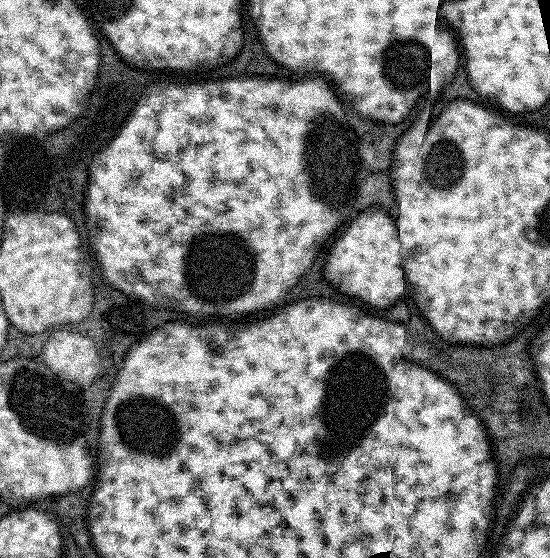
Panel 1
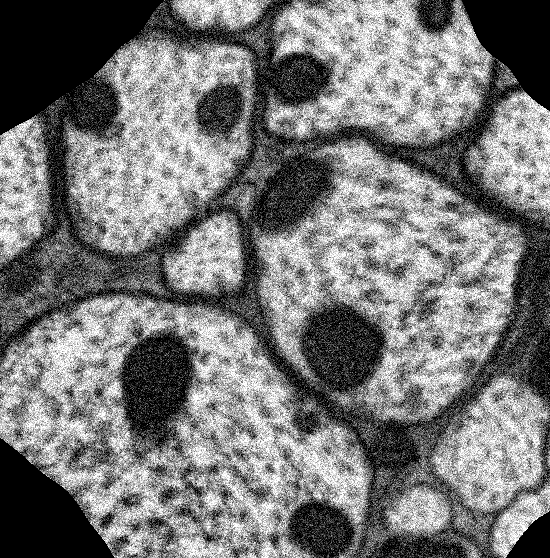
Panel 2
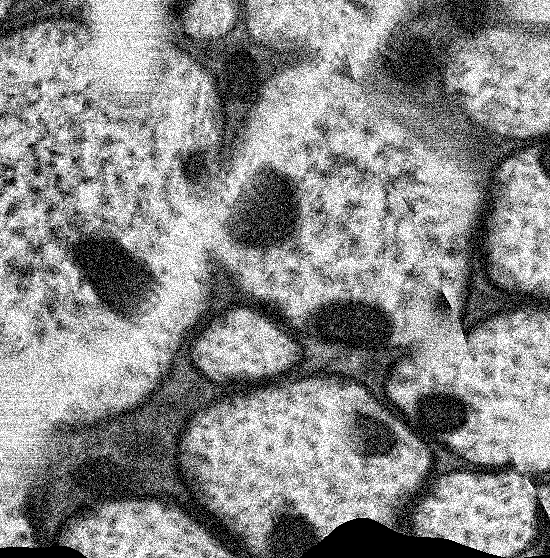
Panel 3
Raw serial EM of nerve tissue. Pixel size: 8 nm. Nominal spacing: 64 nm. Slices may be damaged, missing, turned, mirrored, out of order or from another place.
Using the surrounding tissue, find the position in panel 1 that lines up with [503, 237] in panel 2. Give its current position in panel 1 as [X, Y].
[166, 98]

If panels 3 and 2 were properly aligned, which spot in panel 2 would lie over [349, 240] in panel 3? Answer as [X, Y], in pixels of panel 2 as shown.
[363, 248]

